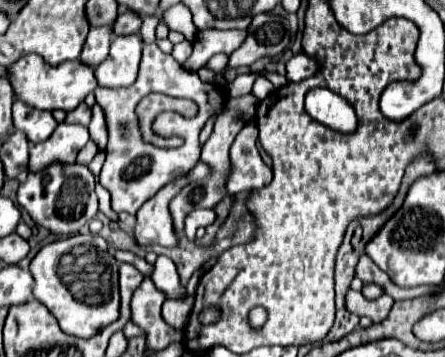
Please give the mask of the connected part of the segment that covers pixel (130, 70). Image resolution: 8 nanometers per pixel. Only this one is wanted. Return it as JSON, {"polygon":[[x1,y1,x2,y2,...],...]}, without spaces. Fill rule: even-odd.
{"polygon":[[139,33,117,35,111,41,111,51,103,63,95,67,95,77,101,87,129,87,137,79,143,41]]}

